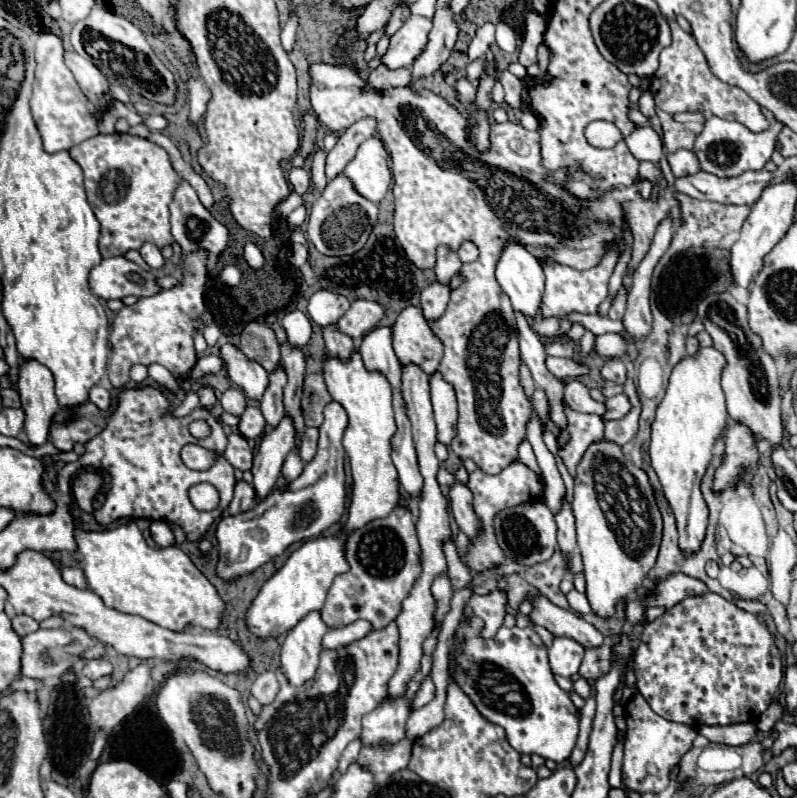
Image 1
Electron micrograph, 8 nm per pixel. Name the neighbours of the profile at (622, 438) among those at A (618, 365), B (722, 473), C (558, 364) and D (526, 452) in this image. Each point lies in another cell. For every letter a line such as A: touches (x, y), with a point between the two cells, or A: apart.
A: touches (627, 376)
B: apart
C: apart
D: apart

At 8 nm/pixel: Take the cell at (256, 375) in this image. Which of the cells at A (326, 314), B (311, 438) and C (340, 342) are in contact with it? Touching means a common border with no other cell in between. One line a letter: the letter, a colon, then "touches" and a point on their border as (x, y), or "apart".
A: apart
B: apart
C: apart

